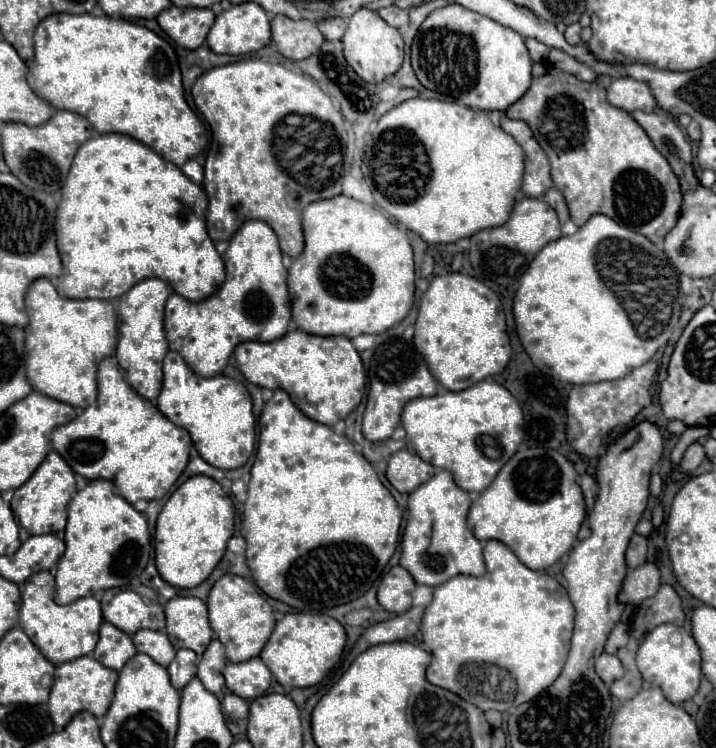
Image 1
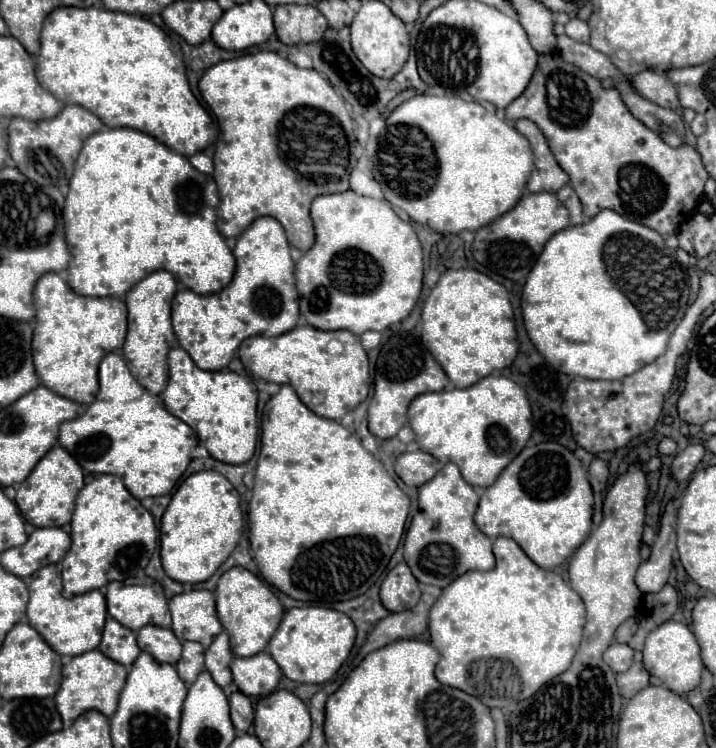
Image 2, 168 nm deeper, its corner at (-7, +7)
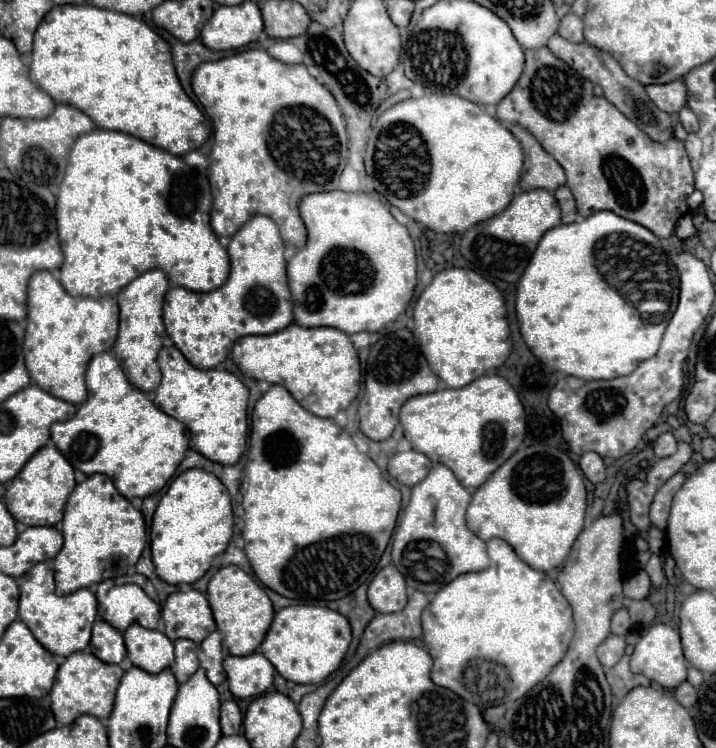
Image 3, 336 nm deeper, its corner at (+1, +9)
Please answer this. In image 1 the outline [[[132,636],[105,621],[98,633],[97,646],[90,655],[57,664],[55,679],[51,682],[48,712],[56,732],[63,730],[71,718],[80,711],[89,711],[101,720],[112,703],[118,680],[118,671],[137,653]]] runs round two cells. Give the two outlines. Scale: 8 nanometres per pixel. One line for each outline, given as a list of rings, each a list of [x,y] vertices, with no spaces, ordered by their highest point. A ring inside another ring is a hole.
[[[105,621],[98,633],[97,646],[92,656],[105,667],[119,671],[137,653],[132,636]]]
[[[90,654],[57,664],[54,673],[55,679],[49,685],[51,692],[47,704],[56,732],[63,730],[71,718],[80,711],[89,711],[100,720],[105,716],[114,697],[118,671],[105,667]]]

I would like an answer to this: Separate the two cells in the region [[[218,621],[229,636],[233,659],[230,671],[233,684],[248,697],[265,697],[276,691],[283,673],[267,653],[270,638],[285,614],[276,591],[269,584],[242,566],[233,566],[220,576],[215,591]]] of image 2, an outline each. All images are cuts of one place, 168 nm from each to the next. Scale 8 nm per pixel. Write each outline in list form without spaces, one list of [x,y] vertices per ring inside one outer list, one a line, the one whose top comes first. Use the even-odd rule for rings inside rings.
[[[233,566],[220,576],[215,601],[218,621],[228,633],[233,657],[250,657],[265,651],[285,614],[276,591],[242,566]]]
[[[267,651],[250,657],[233,657],[233,684],[248,697],[265,697],[276,691],[283,673]]]

